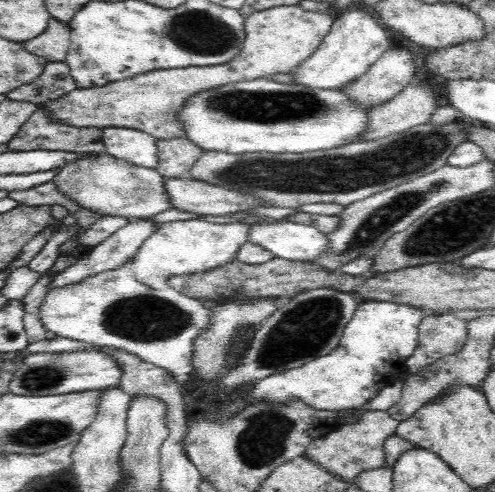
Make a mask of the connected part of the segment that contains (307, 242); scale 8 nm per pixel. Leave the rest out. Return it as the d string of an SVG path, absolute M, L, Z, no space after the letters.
M281 219L248 226L247 241L281 259L305 262L318 260L329 252L326 233L303 223Z

